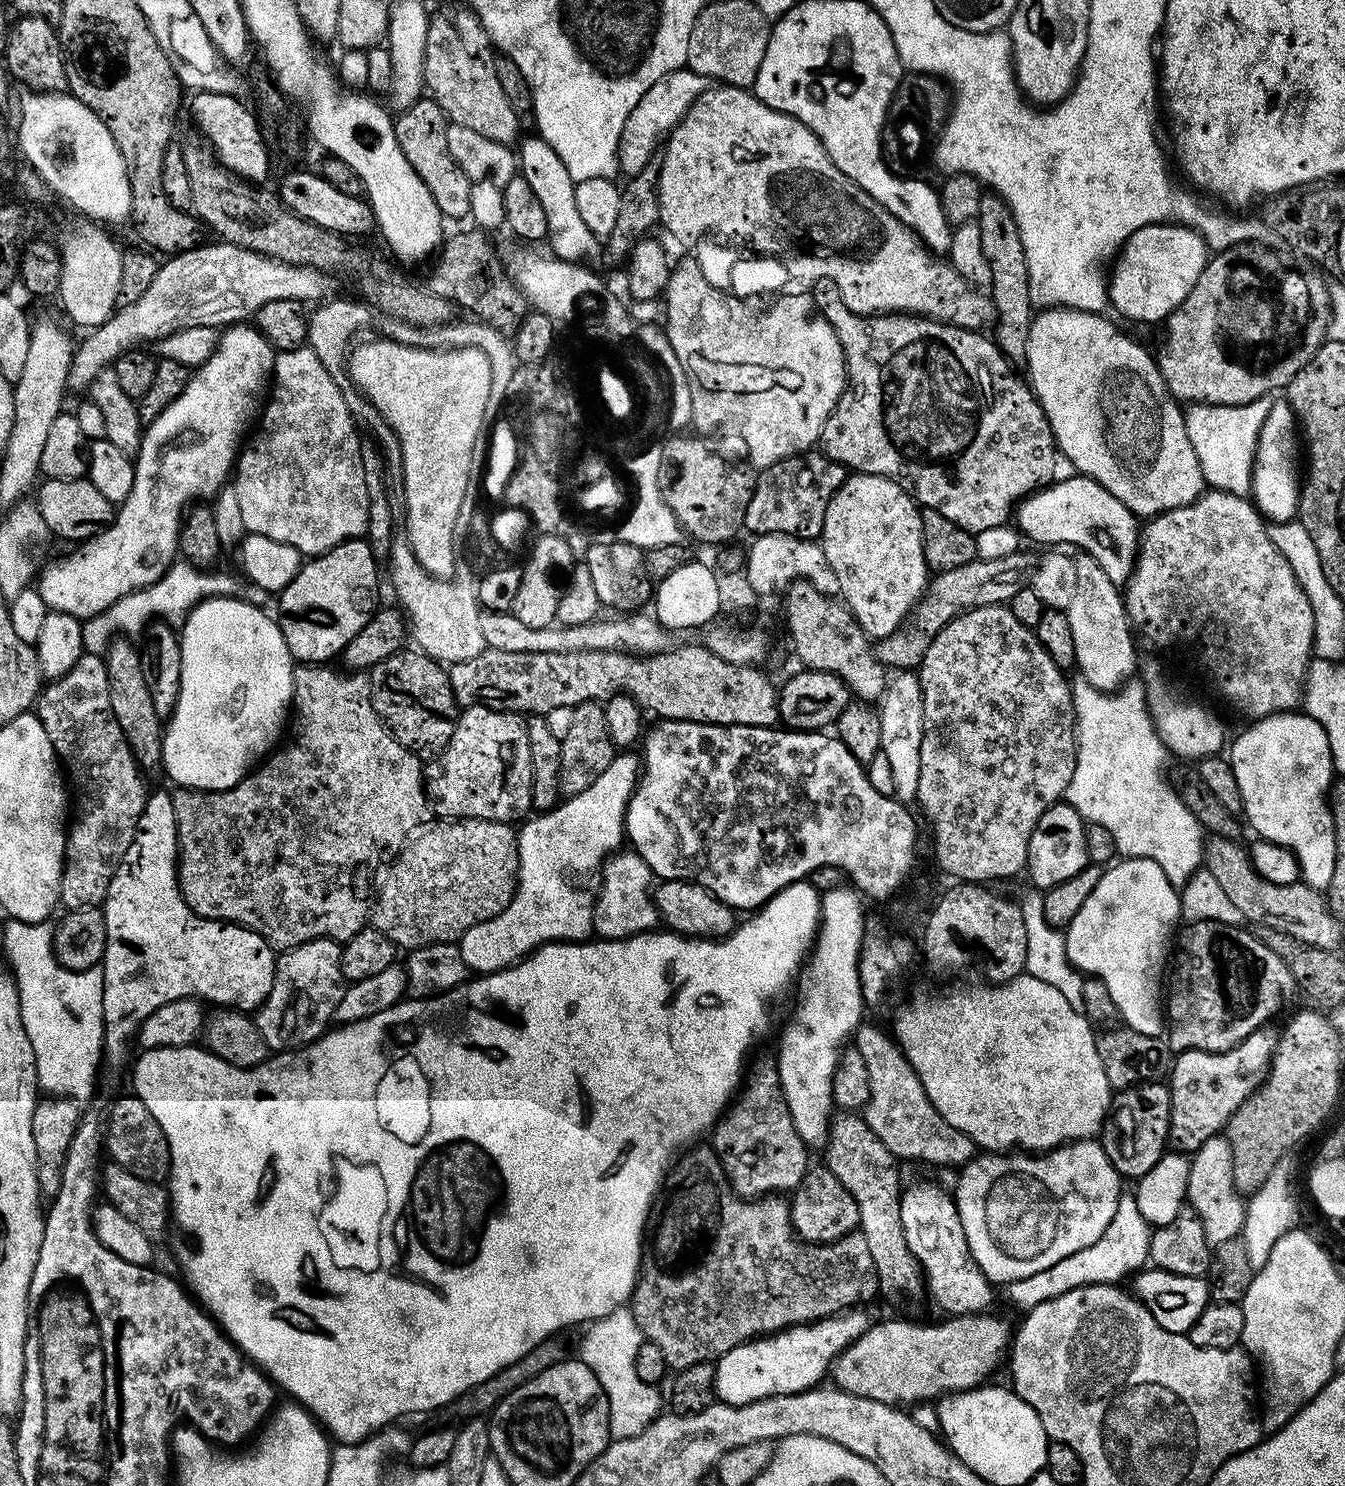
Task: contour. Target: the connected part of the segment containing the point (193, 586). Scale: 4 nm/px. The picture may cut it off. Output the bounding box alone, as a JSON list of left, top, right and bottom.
[83,562,275,654]

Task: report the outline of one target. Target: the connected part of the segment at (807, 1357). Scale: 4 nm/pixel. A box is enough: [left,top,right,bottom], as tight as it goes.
[715,1307,870,1404]

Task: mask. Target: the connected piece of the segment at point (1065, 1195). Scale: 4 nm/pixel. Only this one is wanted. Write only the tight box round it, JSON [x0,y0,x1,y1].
[954,1139,1122,1286]

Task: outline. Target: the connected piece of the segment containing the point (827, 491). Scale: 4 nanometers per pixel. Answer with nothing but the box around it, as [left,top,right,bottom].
[744,450,845,540]

